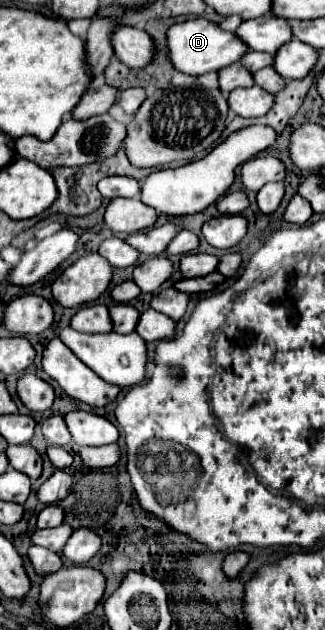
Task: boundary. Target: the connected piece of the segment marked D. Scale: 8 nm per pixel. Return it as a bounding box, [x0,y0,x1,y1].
[168,17,248,77]

